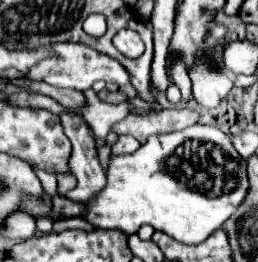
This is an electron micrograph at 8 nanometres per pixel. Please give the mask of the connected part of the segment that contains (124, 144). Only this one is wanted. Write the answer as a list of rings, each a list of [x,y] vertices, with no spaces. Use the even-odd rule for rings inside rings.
[[[121,135],[121,137],[117,139],[117,143],[111,147],[111,155],[133,153],[133,151],[137,151],[139,147],[141,147],[141,143],[139,143],[135,137],[131,137],[131,135]]]

